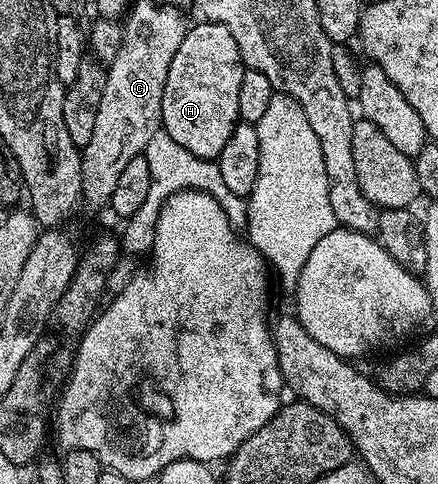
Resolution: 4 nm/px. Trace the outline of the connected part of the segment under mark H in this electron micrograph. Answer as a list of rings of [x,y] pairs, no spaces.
[[[200,23],[186,31],[179,50],[175,50],[175,58],[171,58],[171,70],[167,70],[167,82],[163,86],[161,127],[179,146],[191,150],[191,154],[204,160],[216,160],[223,146],[227,146],[231,130],[239,123],[239,86],[246,67],[241,63],[239,46],[225,24]]]

